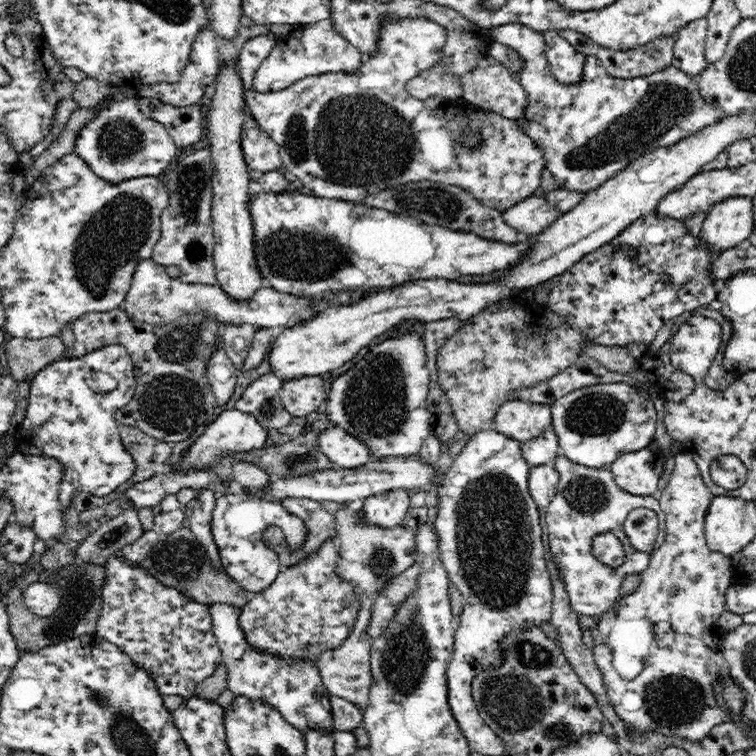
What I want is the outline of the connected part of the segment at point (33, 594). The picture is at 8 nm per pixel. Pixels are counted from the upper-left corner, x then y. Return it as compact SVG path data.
M36 581L23 592L24 603L34 614L48 617L61 606L61 596L56 584Z

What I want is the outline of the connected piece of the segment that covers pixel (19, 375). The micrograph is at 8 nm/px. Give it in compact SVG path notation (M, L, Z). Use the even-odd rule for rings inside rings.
M58 335L46 338L14 338L5 343L5 356L10 374L17 382L18 398L10 418L10 433L23 422L28 407L30 383L40 369L64 357L65 347Z

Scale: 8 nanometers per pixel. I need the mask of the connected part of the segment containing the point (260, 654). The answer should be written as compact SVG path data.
M214 603L209 608L213 633L221 650L222 663L228 669L227 689L235 696L248 695L269 703L292 726L301 730L318 729L332 734L333 715L330 693L326 690L320 672L313 660L285 658L284 655L260 649L248 641L240 623L241 608L230 604Z

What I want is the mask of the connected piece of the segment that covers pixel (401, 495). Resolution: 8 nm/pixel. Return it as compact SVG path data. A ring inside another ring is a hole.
M405 487L368 496L363 504L364 519L377 526L396 527L410 508L410 491Z

